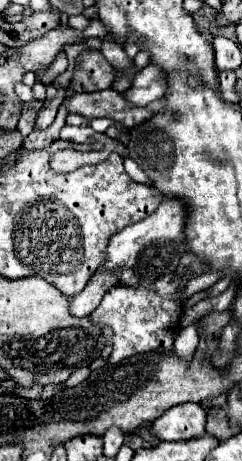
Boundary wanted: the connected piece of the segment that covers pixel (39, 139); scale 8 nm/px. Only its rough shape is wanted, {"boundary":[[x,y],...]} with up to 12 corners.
{"boundary":[[58,112],[50,128],[32,132],[20,150],[46,148],[58,140],[66,114]]}

